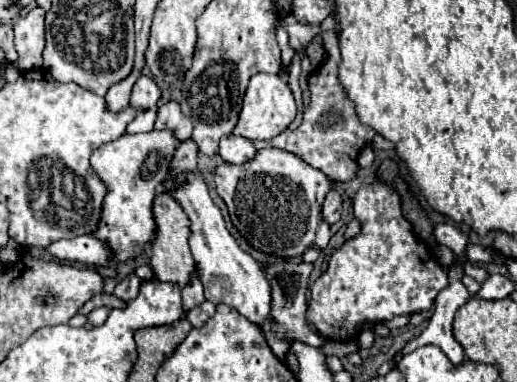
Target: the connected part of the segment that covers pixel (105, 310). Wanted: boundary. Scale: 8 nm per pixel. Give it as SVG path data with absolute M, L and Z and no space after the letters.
M99 307L99 309L91 311L91 313L87 315L87 319L89 319L89 323L93 323L93 325L103 325L103 323L107 321L109 313L111 313L109 307Z

